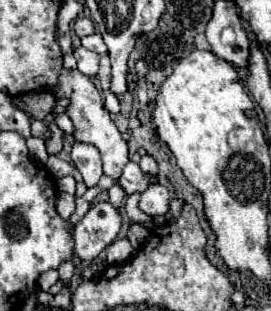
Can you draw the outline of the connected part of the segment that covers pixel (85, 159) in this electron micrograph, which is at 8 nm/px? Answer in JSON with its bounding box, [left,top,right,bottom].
[71,142,103,186]

